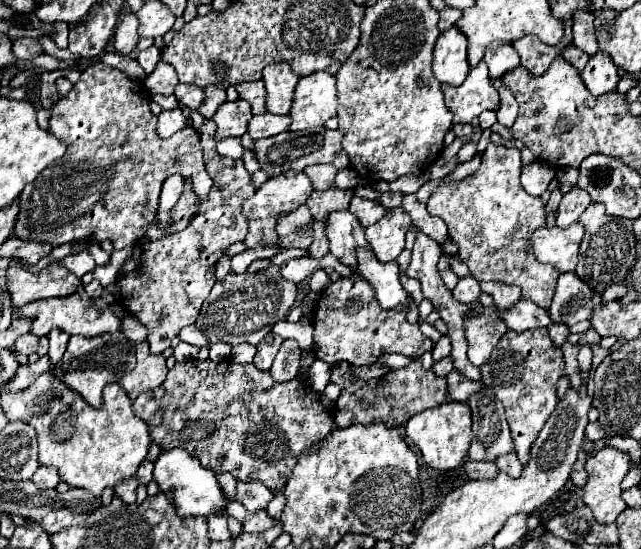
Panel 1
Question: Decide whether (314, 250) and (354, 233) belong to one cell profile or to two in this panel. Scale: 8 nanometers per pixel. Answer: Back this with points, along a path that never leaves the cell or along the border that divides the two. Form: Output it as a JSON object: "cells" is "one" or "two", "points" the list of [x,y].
{"cells":"two","points":[[327,220],[326,236],[328,237],[329,251]]}

